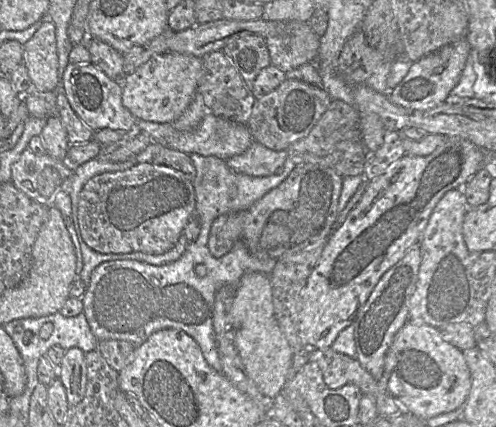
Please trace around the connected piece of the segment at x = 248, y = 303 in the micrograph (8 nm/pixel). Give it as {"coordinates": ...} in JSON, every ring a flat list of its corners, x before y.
{"coordinates":[[260,272,245,273,235,290,231,310,233,342,250,378,259,391,273,400,283,389,293,353,274,314,270,278]]}

